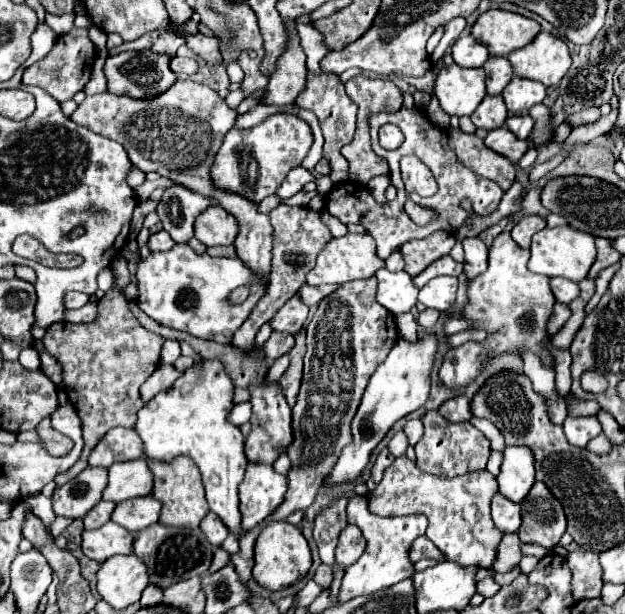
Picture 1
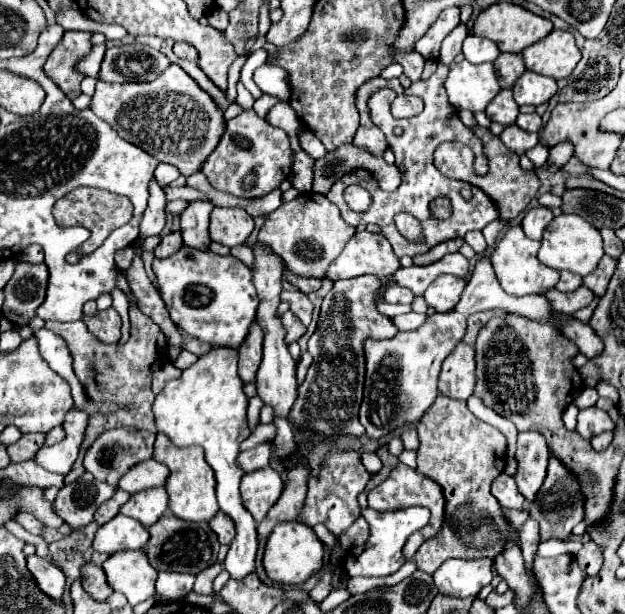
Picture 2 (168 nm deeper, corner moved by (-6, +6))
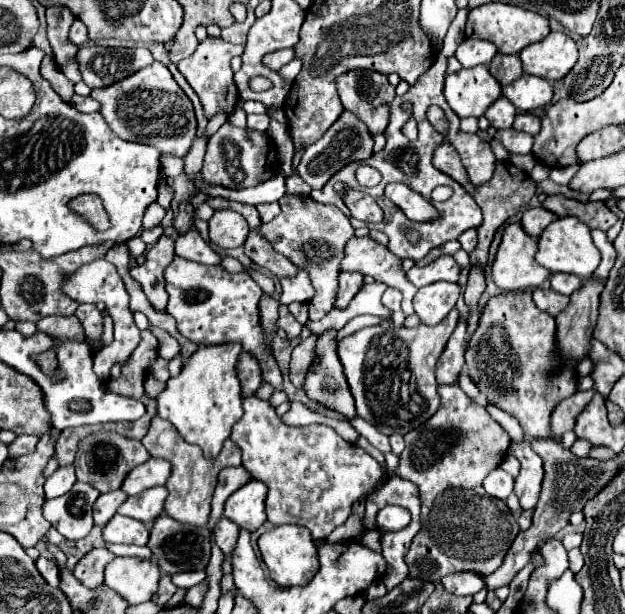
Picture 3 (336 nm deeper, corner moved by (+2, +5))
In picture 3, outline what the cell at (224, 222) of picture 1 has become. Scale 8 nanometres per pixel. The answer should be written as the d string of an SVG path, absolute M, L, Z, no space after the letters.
M230 209L214 211L208 221L210 227L210 241L222 249L240 247L248 237L248 223L246 219Z

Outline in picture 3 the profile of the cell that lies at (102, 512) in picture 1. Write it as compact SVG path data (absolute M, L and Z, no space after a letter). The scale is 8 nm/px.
M112 491L112 493L104 493L96 499L94 505L94 523L104 527L118 511L118 507L128 499L128 495L124 491Z

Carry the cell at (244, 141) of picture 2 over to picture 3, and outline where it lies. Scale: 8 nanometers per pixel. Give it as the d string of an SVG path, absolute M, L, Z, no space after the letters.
M224 123L208 141L202 165L202 181L206 185L222 185L226 189L236 189L236 191L256 187L266 175L266 165L270 155L276 155L276 151L266 133L256 133L254 129L250 131L246 127L242 129Z

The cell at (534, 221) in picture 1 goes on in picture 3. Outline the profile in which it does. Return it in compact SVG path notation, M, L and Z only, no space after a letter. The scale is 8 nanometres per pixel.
M528 207L524 213L522 213L522 219L520 219L520 223L522 223L522 227L524 227L524 231L534 239L534 241L538 241L538 237L540 237L540 233L548 227L548 223L552 223L554 219L558 219L554 213L550 213L548 209L544 209L544 207Z

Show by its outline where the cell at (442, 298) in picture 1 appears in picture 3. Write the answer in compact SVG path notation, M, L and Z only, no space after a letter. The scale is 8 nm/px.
M438 281L420 287L418 293L414 295L414 311L424 325L438 325L456 305L458 295L460 295L458 283Z

